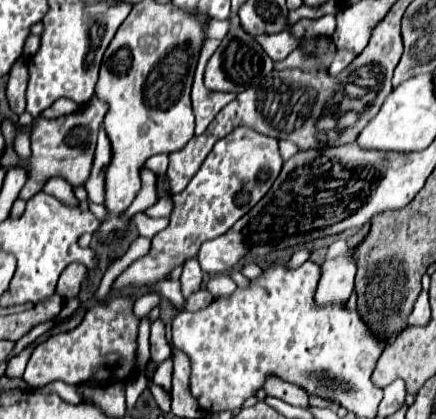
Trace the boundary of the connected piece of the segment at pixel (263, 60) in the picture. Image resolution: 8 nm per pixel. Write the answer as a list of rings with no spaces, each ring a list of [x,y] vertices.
[[[231,16],[229,18],[229,32],[223,38],[223,42],[219,44],[219,48],[215,50],[215,54],[209,58],[207,68],[205,68],[205,86],[209,90],[215,92],[243,92],[251,86],[257,86],[265,76],[271,74],[273,70],[273,60],[263,52],[263,48],[259,46],[259,42],[255,38],[251,38],[251,34],[247,34],[243,30],[243,26],[239,26],[239,18]]]

